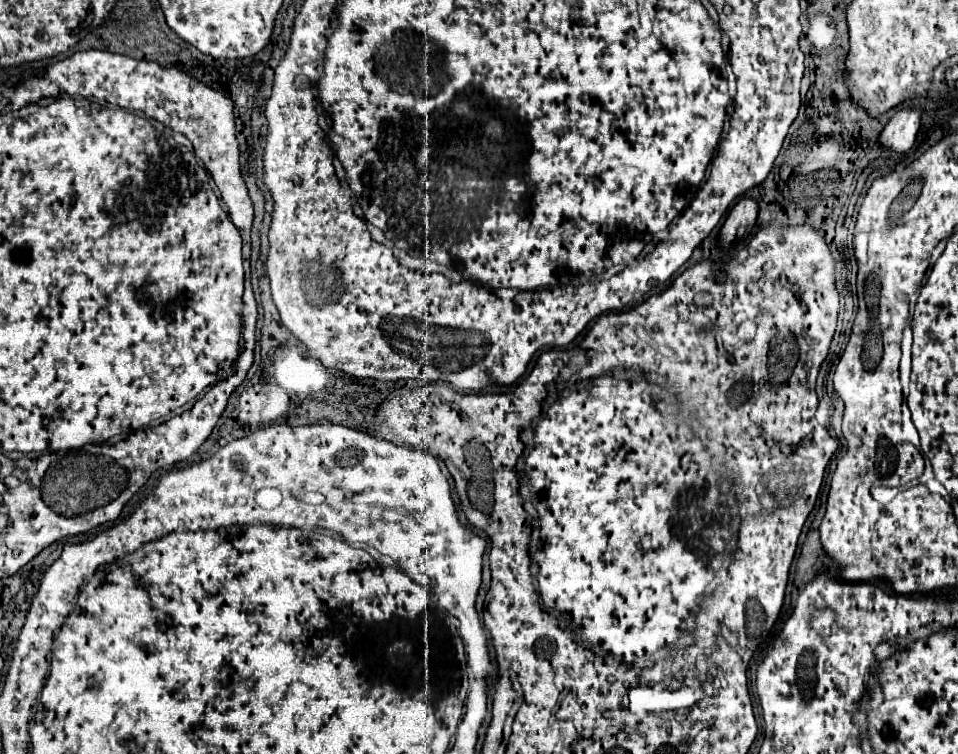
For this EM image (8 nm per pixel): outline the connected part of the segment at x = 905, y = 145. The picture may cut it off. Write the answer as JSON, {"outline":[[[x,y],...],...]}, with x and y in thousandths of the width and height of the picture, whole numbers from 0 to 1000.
{"outline":[[[942,145],[935,147],[933,155],[927,160],[923,174],[919,176],[919,195],[927,198],[931,203],[946,203],[952,198],[956,187],[956,176],[960,168],[960,147]]]}

